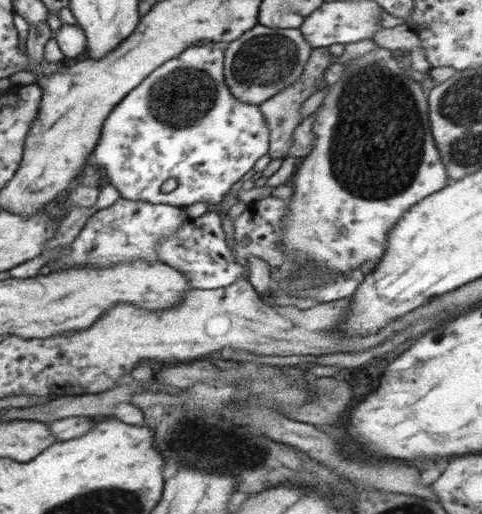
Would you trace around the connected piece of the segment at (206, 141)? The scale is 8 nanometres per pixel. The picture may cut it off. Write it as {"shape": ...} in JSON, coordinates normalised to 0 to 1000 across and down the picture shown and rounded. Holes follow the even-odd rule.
{"shape":[[[436,80],[419,89],[398,88],[386,91],[365,113],[330,128],[320,140],[311,142],[278,175],[272,175],[253,193],[237,214],[224,222],[212,243],[207,274],[193,292],[193,311],[220,331],[222,352],[237,360],[237,366],[251,377],[253,385],[301,389],[303,393],[351,397],[353,401],[390,403],[407,393],[432,397],[452,397],[467,385],[467,377],[477,372],[481,358],[490,358],[500,346],[527,327],[531,313],[556,298],[560,290],[560,255],[552,243],[552,232],[539,220],[539,206],[490,196],[469,167],[463,142],[463,117],[467,97],[456,93],[452,82]],[[351,346],[363,346],[369,360],[349,375],[332,372],[332,362]]]}

